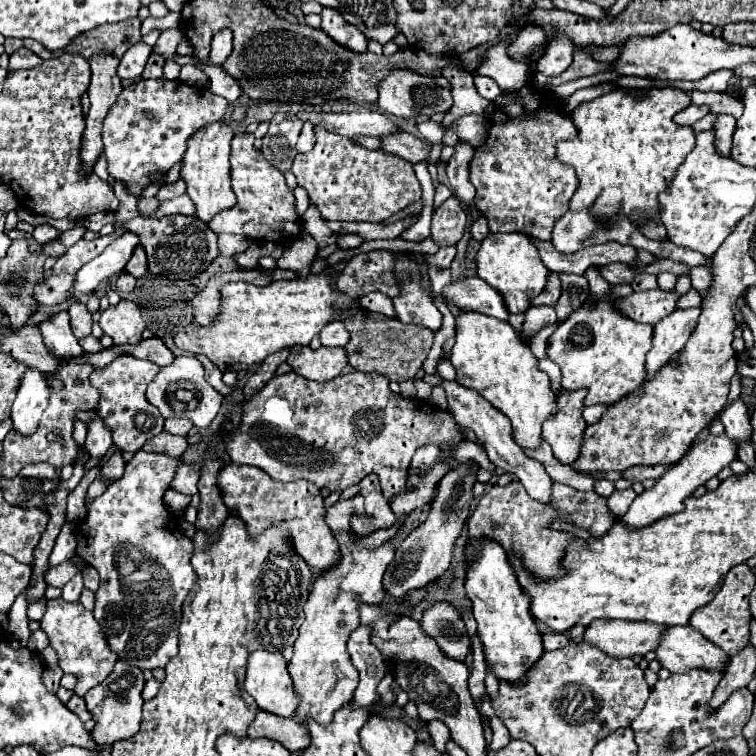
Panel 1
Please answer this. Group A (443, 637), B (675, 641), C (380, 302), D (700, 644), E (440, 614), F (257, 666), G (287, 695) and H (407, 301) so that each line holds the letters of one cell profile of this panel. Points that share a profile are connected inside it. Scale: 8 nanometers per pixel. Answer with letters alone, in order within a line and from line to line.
A E
B D
C
F G
H

